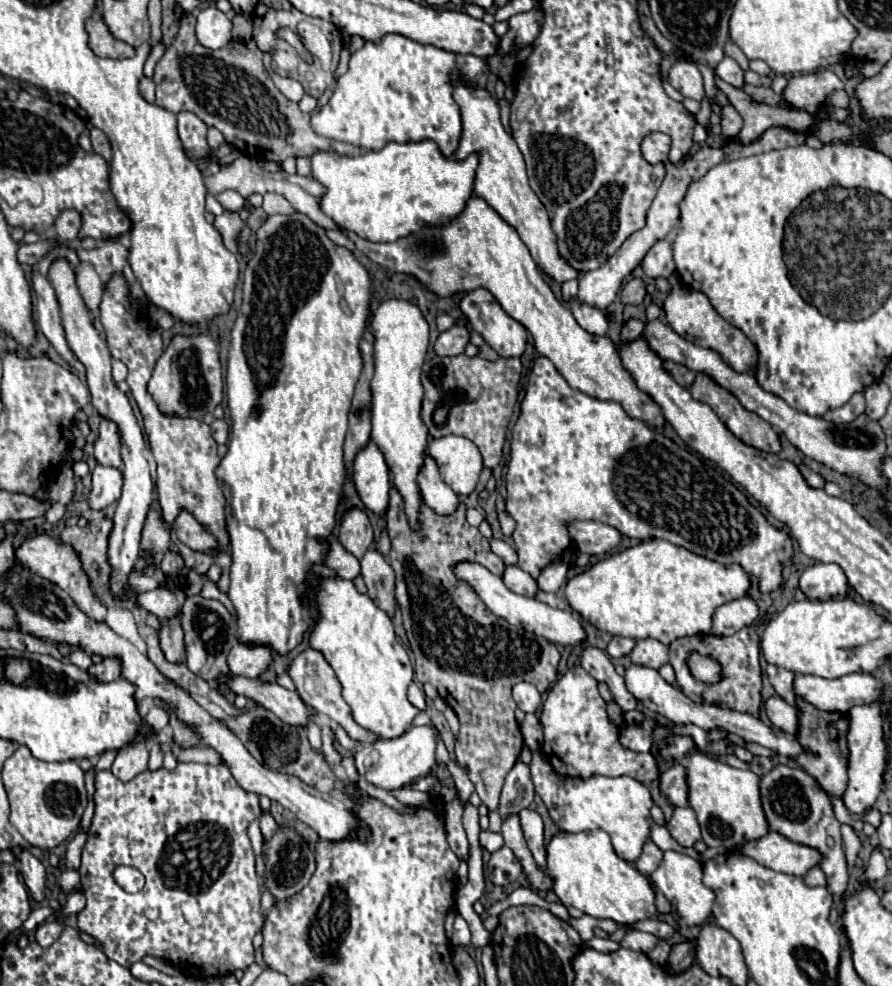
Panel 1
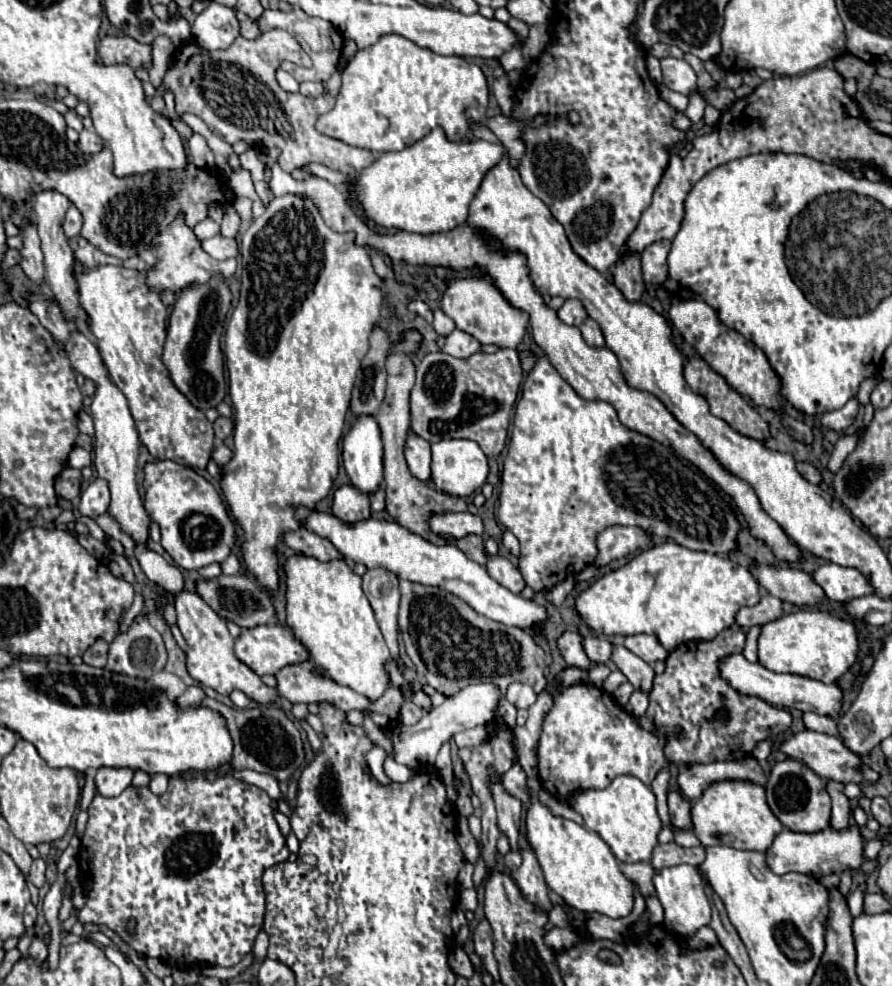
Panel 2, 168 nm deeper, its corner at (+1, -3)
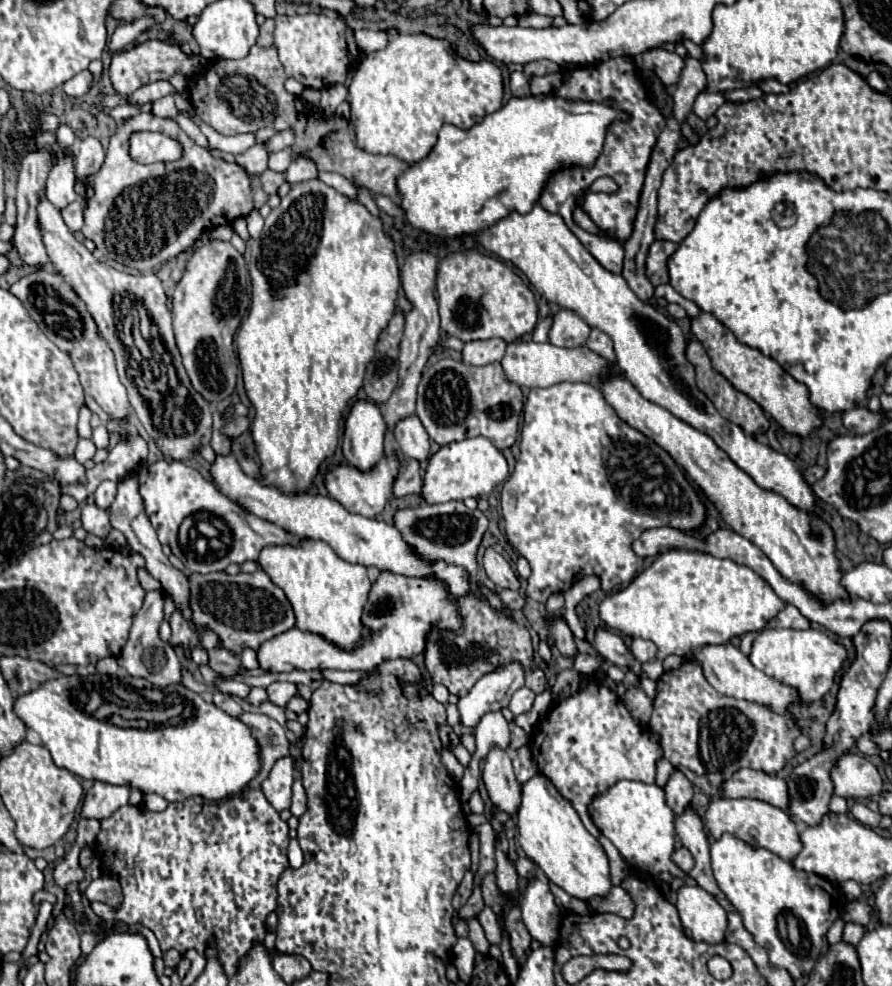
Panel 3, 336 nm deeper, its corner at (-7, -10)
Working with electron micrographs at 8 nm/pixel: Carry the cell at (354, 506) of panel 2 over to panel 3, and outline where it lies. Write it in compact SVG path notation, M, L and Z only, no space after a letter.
M384 456L376 466L372 466L366 472L362 472L350 464L338 464L338 466L332 466L326 470L324 484L326 484L330 498L338 500L348 512L362 514L366 518L374 518L384 510L386 502L392 498L392 486L398 476L398 470L400 470L400 462L396 456L390 456L390 458Z

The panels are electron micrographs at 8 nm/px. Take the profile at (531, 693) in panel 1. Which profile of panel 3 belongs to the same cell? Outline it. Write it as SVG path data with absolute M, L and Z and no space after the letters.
M520 688L514 692L510 704L508 704L508 710L516 716L516 714L522 714L522 712L528 712L534 704L534 692L530 688Z

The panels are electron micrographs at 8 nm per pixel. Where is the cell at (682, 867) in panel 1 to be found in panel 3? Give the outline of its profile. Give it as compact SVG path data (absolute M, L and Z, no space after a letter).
M682 886L678 890L676 908L680 912L682 930L690 940L706 944L724 942L728 926L726 912L704 888Z

